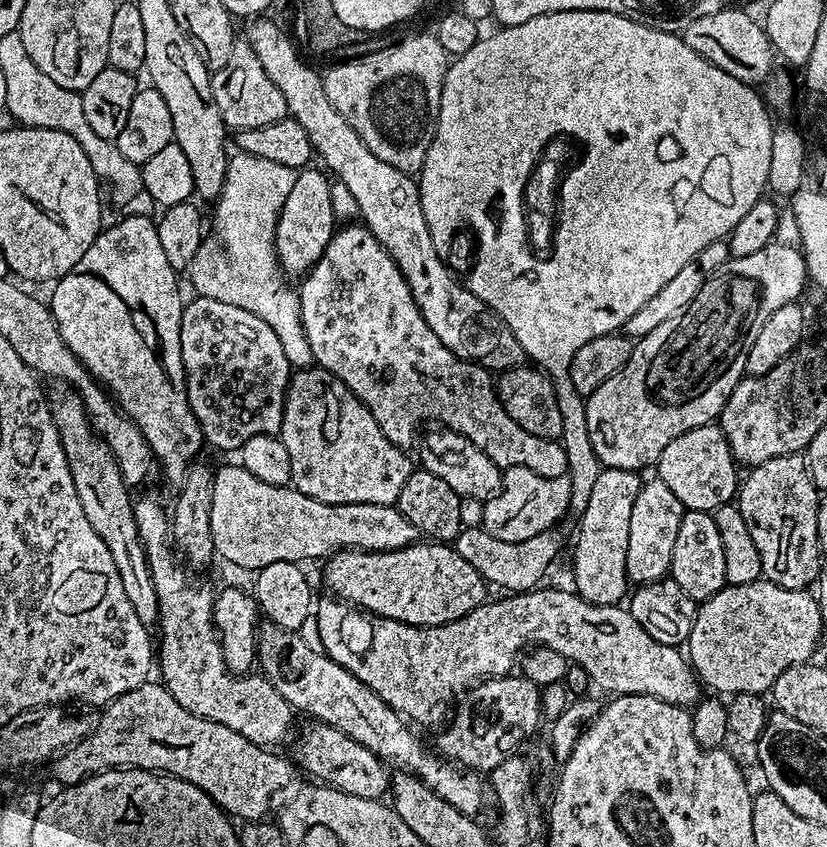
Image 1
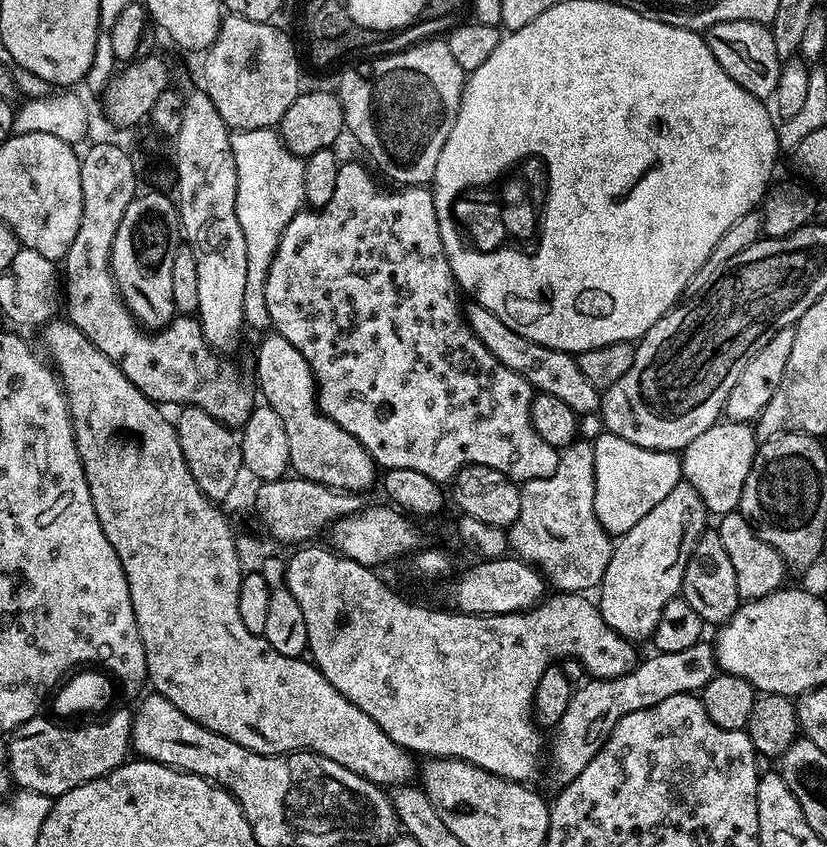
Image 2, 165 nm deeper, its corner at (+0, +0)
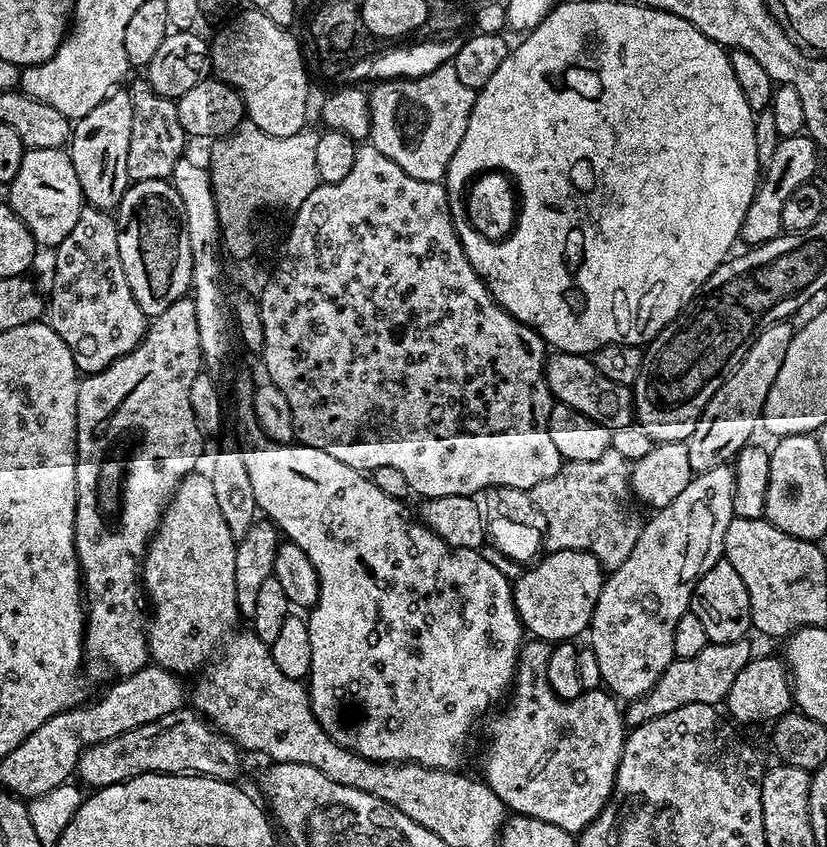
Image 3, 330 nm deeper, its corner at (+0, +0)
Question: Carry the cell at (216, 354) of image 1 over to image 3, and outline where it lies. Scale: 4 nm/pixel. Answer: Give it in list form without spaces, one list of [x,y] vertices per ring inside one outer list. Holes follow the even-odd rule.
[[[86,204],[79,212],[73,230],[54,250],[54,274],[52,292],[48,294],[48,323],[55,333],[66,342],[72,352],[77,369],[84,374],[100,372],[115,360],[120,360],[141,343],[147,332],[143,305],[140,305],[130,290],[125,270],[118,252],[118,227],[115,219],[107,212]]]

